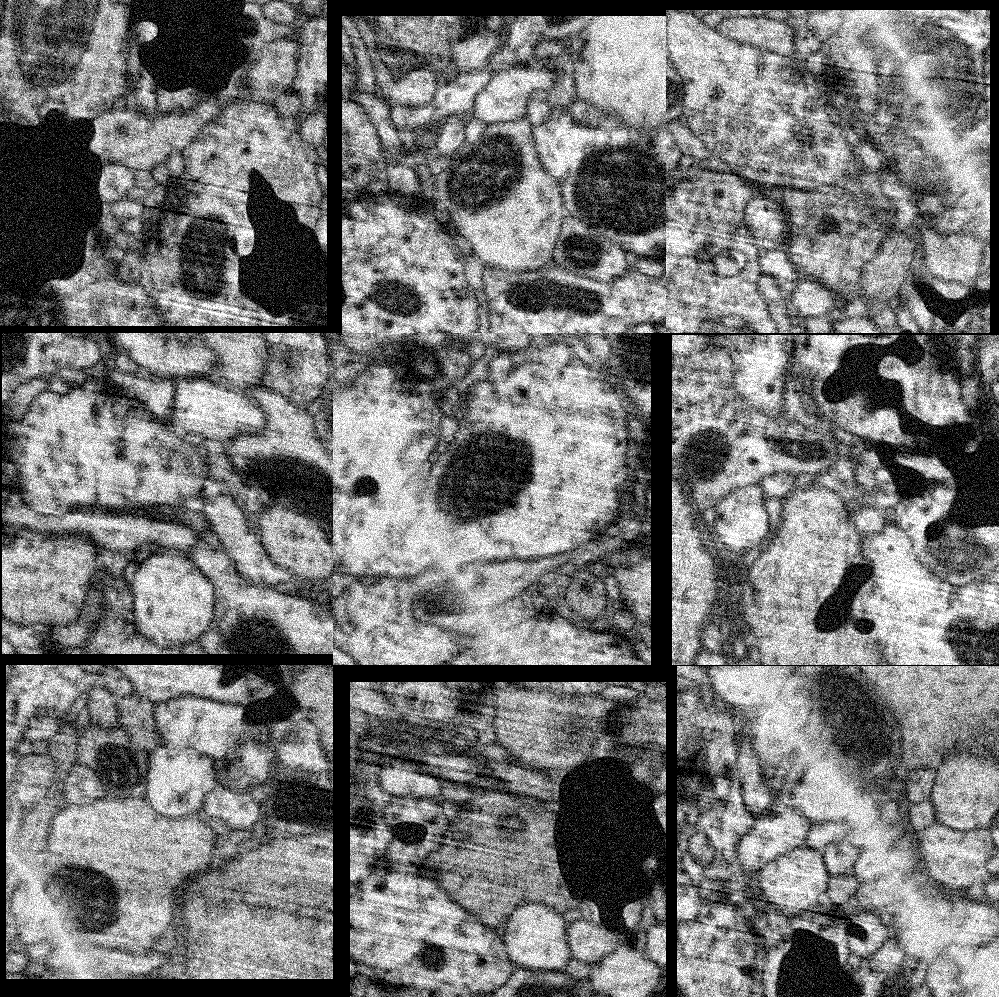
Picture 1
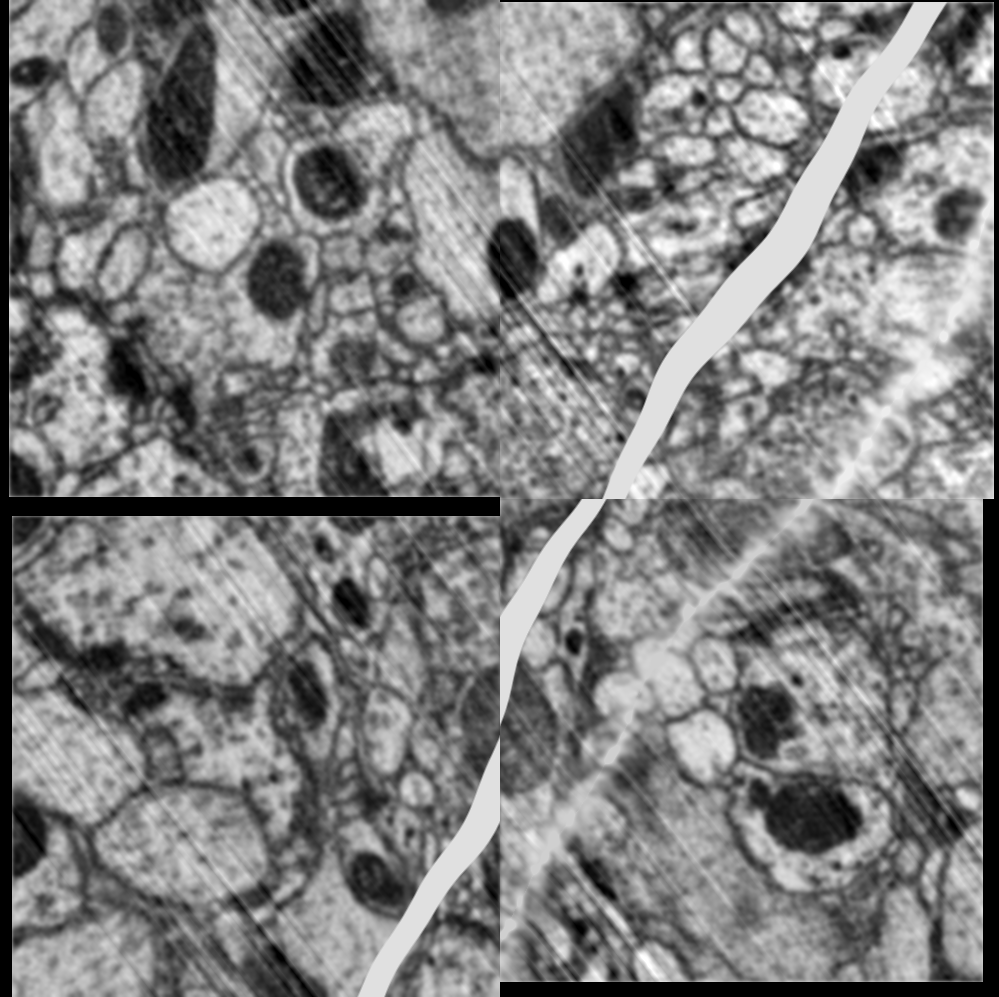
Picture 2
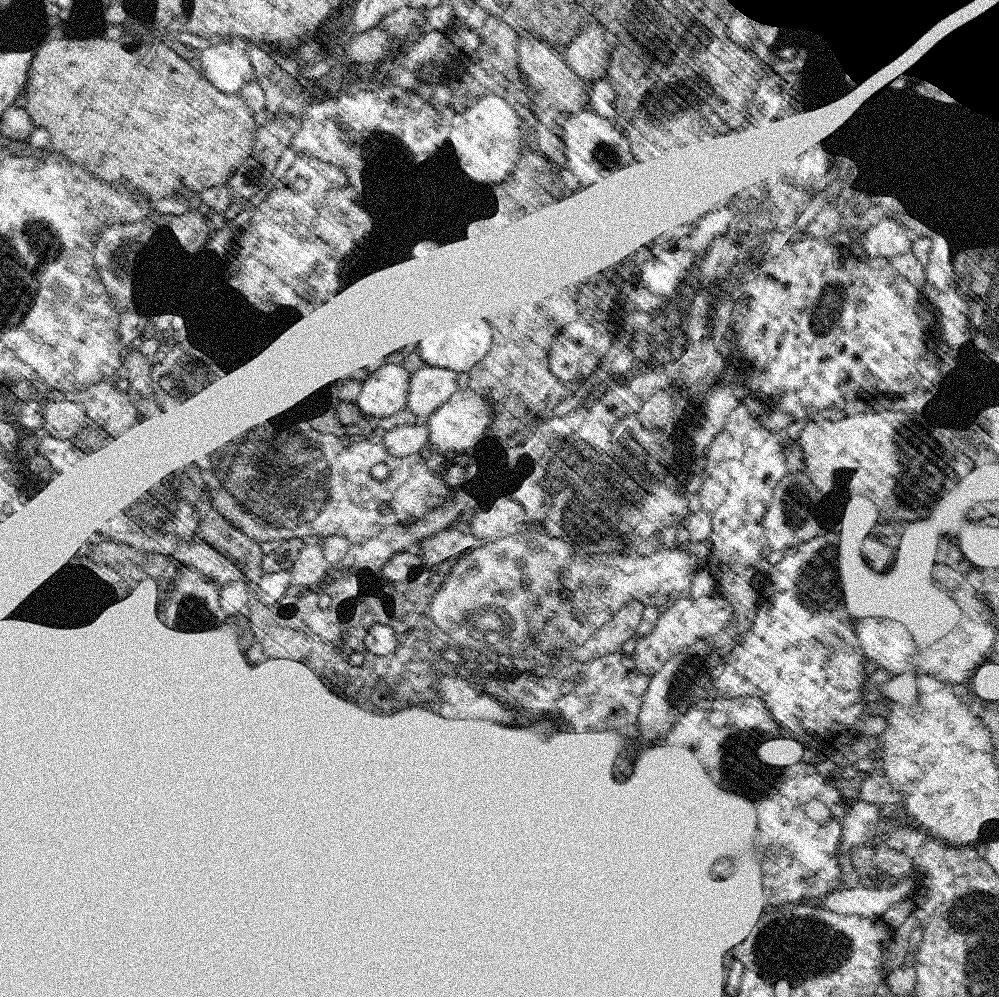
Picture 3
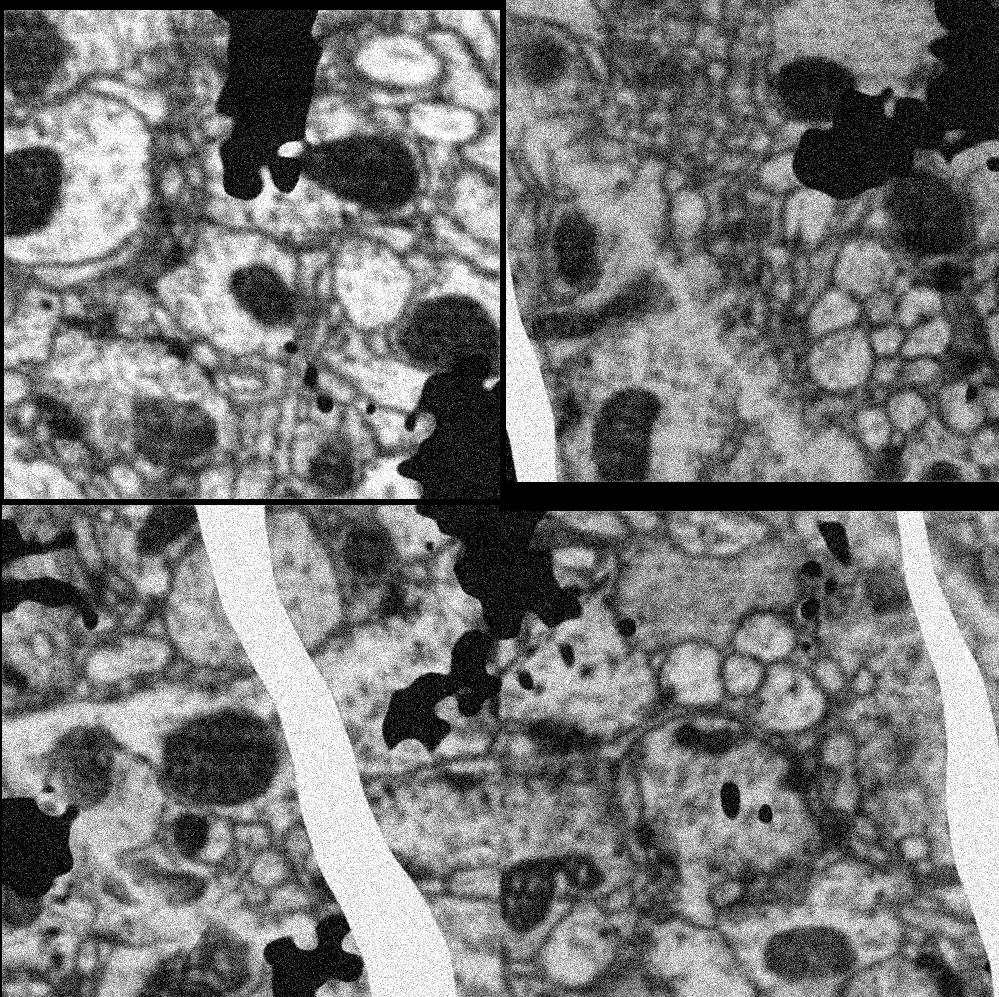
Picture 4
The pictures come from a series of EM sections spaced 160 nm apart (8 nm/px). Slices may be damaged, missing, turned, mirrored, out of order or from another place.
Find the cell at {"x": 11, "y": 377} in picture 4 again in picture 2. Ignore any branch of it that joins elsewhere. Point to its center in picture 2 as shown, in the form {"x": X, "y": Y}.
{"x": 403, "y": 670}

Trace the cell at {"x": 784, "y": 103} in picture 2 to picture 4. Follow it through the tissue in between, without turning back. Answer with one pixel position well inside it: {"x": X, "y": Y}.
{"x": 843, "y": 360}

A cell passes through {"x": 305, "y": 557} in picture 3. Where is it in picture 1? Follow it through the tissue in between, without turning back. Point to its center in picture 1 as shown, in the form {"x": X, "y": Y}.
{"x": 810, "y": 298}

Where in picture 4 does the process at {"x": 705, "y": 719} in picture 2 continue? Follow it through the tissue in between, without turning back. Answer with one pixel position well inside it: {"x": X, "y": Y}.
{"x": 692, "y": 674}

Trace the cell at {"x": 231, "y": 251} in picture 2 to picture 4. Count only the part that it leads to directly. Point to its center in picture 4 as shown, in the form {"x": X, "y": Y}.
{"x": 371, "y": 281}

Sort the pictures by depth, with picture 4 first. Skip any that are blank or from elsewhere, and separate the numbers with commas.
4, 1, 3, 2

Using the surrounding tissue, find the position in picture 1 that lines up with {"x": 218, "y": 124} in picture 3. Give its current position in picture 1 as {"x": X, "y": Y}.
{"x": 795, "y": 517}

